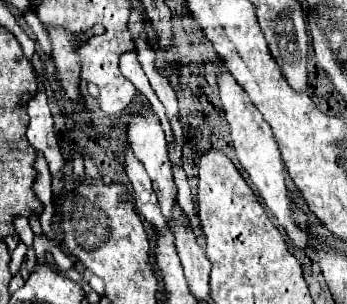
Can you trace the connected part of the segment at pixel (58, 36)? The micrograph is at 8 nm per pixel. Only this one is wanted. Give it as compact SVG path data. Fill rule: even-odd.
M93 25L93 29L87 29L81 35L71 35L71 31L63 27L47 27L49 39L51 39L51 57L57 69L57 79L61 81L61 87L65 95L71 99L73 105L81 103L81 57L77 49L91 39L95 33L101 33L101 25Z

